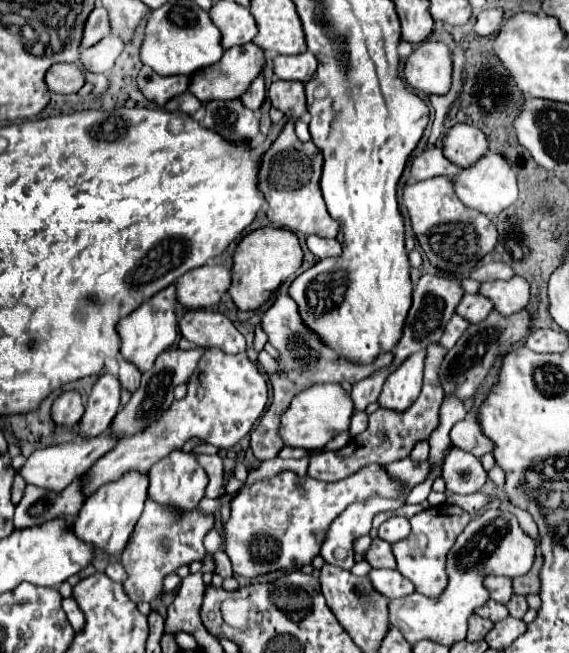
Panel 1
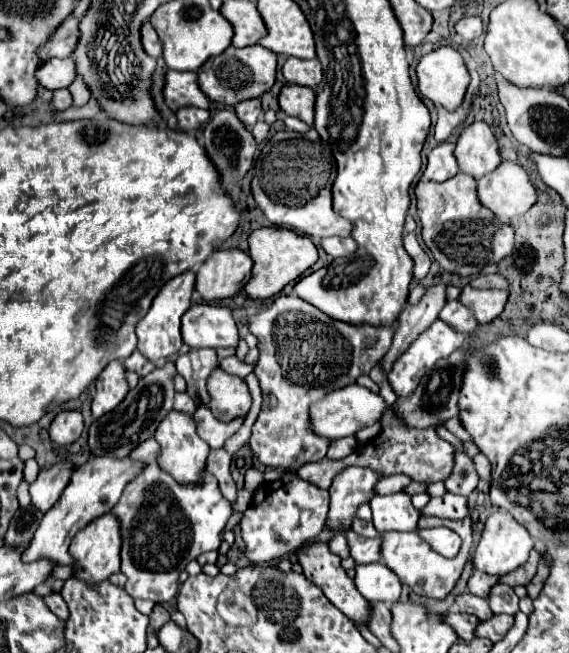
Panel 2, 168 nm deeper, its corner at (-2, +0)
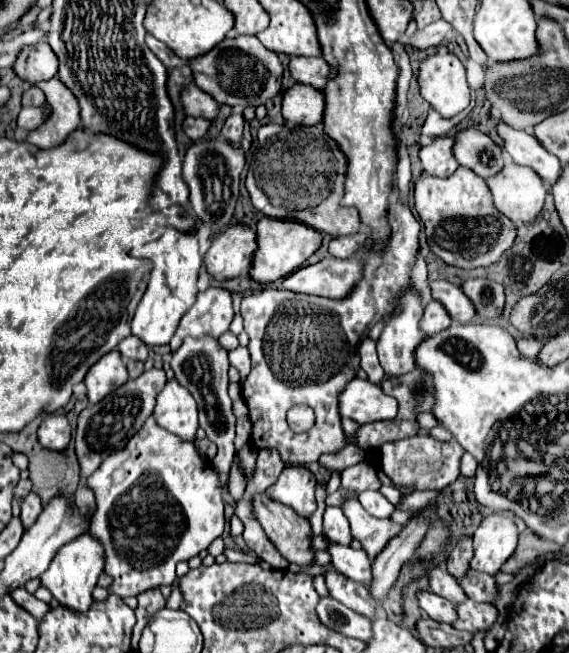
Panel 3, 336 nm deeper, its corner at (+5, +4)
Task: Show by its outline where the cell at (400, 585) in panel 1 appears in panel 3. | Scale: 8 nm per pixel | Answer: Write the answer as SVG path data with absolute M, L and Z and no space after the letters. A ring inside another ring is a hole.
M329 543L329 553L333 559L333 565L339 573L345 577L365 585L367 589L373 583L373 573L371 573L371 559L365 557L363 549L353 549L353 547L343 547L337 543Z

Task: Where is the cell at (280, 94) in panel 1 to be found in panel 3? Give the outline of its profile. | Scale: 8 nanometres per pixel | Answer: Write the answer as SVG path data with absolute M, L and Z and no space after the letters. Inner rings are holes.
M293 83L283 93L283 117L295 125L317 125L321 123L323 93L311 85Z

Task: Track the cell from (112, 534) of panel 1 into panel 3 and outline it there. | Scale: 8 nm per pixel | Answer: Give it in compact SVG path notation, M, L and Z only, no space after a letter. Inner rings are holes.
M85 533L85 535L69 541L67 545L63 545L57 551L49 569L41 575L41 583L43 583L43 587L47 587L53 593L53 597L61 605L83 613L93 603L91 593L93 593L93 589L97 585L97 577L103 573L103 569L105 569L105 551L93 535Z

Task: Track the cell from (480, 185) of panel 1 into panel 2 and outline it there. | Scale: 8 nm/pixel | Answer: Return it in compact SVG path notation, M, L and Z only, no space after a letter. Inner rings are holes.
M502 161L500 169L478 179L478 197L496 217L508 221L526 213L536 203L536 189L528 179L528 173L510 161Z

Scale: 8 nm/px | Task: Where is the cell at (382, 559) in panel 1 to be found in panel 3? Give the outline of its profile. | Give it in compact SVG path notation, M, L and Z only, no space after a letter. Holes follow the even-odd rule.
M327 507L325 515L323 515L323 533L329 537L331 543L339 543L339 545L351 545L353 535L351 535L351 527L349 521L343 513L341 507Z

